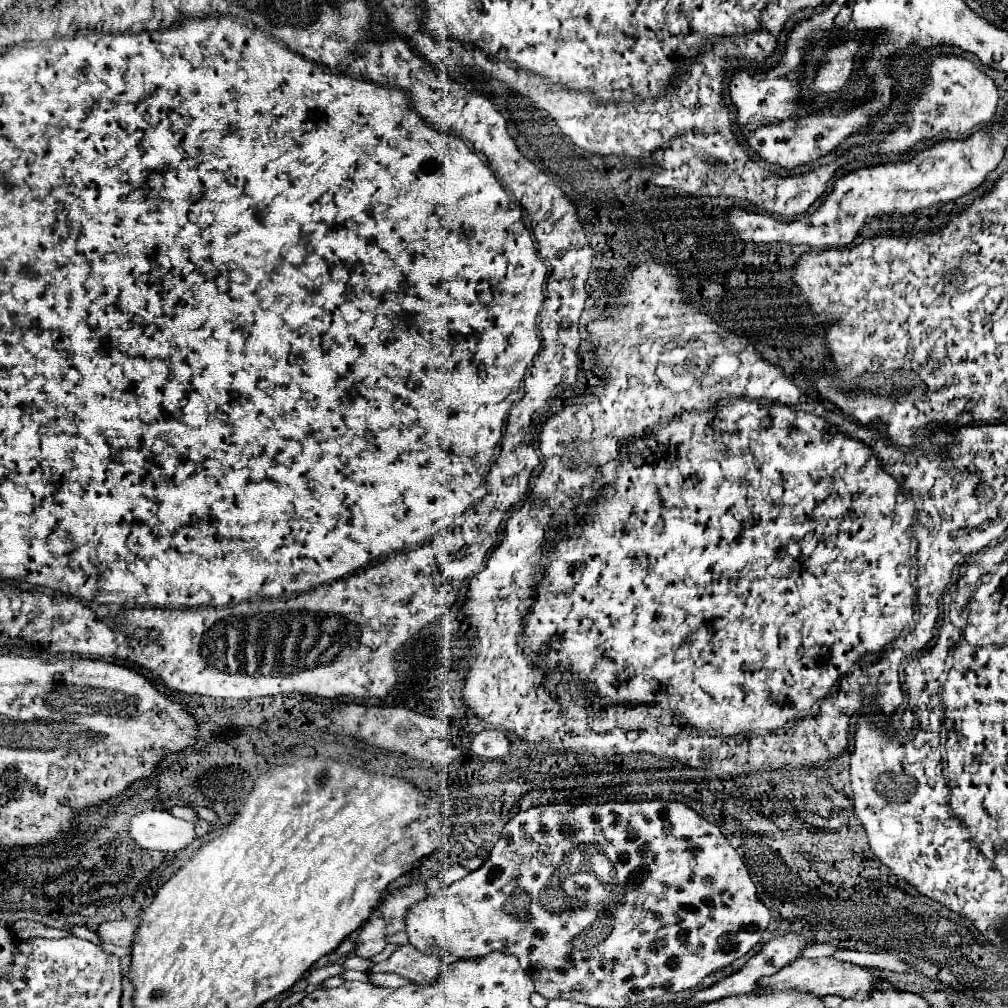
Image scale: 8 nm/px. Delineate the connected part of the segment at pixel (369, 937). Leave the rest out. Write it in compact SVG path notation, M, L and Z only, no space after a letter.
M370 916L360 928L354 952L356 952L358 958L372 958L372 956L380 954L384 950L384 946L386 946L384 920Z

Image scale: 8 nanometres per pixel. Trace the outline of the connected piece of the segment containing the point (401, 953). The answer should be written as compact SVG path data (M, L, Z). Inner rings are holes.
M406 944L406 946L398 946L388 960L374 964L372 970L394 972L408 978L414 984L434 984L438 982L442 960L438 956L420 954L412 944Z

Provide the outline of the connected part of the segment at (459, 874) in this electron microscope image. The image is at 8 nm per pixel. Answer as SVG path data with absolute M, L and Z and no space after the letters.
M454 864L454 866L448 866L446 870L442 870L442 872L438 874L438 878L440 878L440 882L442 882L444 886L450 886L450 884L454 884L456 880L464 878L466 874L468 874L466 868L462 868L460 864Z

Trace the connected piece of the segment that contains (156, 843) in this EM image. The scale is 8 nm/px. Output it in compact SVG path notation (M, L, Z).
M144 810L144 812L136 814L136 816L132 816L128 830L130 830L132 840L136 840L146 850L178 852L178 850L184 850L190 842L196 840L194 824L192 822L186 822L186 820L180 820L180 818L174 818L166 810Z

